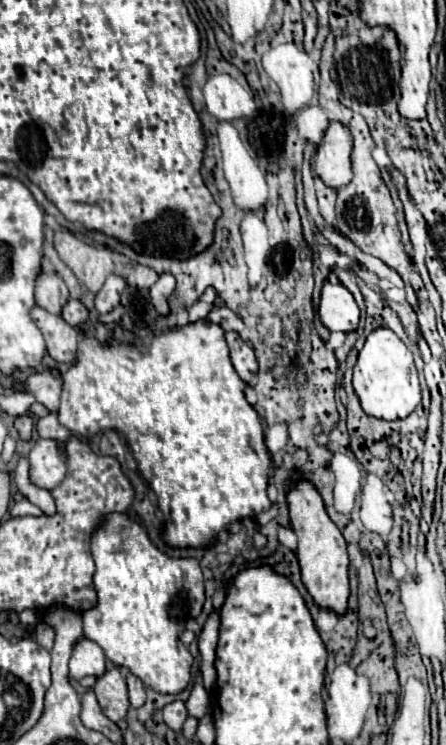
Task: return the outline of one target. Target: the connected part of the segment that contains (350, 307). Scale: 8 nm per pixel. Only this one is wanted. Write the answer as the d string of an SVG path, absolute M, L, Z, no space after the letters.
M325 281L323 291L321 291L319 315L321 315L323 325L329 331L351 333L359 327L359 305L341 283L333 285Z

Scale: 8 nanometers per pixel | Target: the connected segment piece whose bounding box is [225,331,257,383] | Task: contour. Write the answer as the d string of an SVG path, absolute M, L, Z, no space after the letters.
M227 331L225 339L231 349L231 363L233 363L235 371L239 373L239 377L245 383L249 383L253 379L253 375L257 373L257 359L255 359L253 349L239 337L237 331Z

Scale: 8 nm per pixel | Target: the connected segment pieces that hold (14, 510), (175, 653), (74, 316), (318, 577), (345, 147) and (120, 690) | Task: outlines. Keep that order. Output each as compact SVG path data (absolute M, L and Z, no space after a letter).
M27 499L19 501L19 503L13 503L11 507L11 517L23 517L23 515L41 515L41 509L35 507L33 503L29 503Z
M121 513L105 517L105 521L91 539L91 553L97 567L93 575L93 585L99 599L93 609L83 613L85 637L95 641L105 651L109 661L119 667L127 667L153 691L169 695L185 691L191 681L193 655L187 647L181 647L179 635L183 633L185 623L201 613L205 601L205 585L199 563L195 559L169 559L151 543L139 523L131 521L127 515Z
M71 299L71 301L65 305L65 309L63 309L61 317L63 317L69 325L79 327L79 325L83 325L83 323L89 319L89 309L87 309L81 301Z
M309 481L297 483L287 493L287 503L289 503L289 515L291 515L291 527L299 539L297 547L297 559L301 565L301 577L303 585L307 587L309 595L313 597L315 605L323 609L331 609L337 615L347 613L347 599L349 599L349 557L347 557L347 543L337 529L337 525L329 519L323 499L317 493Z
M333 121L325 131L323 141L317 145L313 173L317 173L325 185L339 189L353 179L351 167L353 135L347 125Z
M113 667L105 675L97 677L93 693L97 695L103 713L111 721L117 723L119 719L125 719L129 709L129 697L127 697L127 683L119 667Z

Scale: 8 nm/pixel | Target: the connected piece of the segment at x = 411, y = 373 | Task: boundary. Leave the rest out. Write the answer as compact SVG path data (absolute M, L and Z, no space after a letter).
M375 329L365 347L359 351L355 369L353 369L353 387L361 401L361 407L367 415L377 419L395 421L403 419L415 411L421 403L421 389L417 379L417 369L413 365L413 355L407 345L391 329Z

